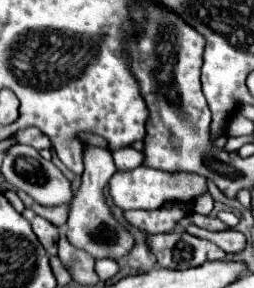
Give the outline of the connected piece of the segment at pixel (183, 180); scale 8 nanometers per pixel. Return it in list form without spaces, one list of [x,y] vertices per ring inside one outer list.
[[[138,166],[128,172],[116,172],[110,178],[110,196],[116,206],[122,210],[158,210],[166,202],[176,200],[176,196],[182,196],[188,192],[188,198],[196,198],[202,192],[206,192],[206,180],[198,174],[188,174],[188,172],[162,172],[162,170],[152,170],[146,166]]]

